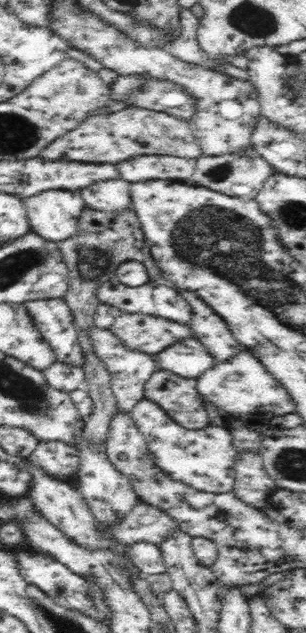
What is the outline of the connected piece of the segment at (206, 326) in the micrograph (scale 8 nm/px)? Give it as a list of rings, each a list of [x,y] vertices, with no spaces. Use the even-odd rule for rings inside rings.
[[[180,291],[180,293],[182,293],[182,297],[186,297],[186,301],[192,307],[190,323],[192,323],[194,337],[200,339],[208,347],[210,355],[214,355],[216,361],[229,360],[242,351],[242,347],[236,341],[222,316],[208,307],[196,293],[192,293],[192,291]]]

